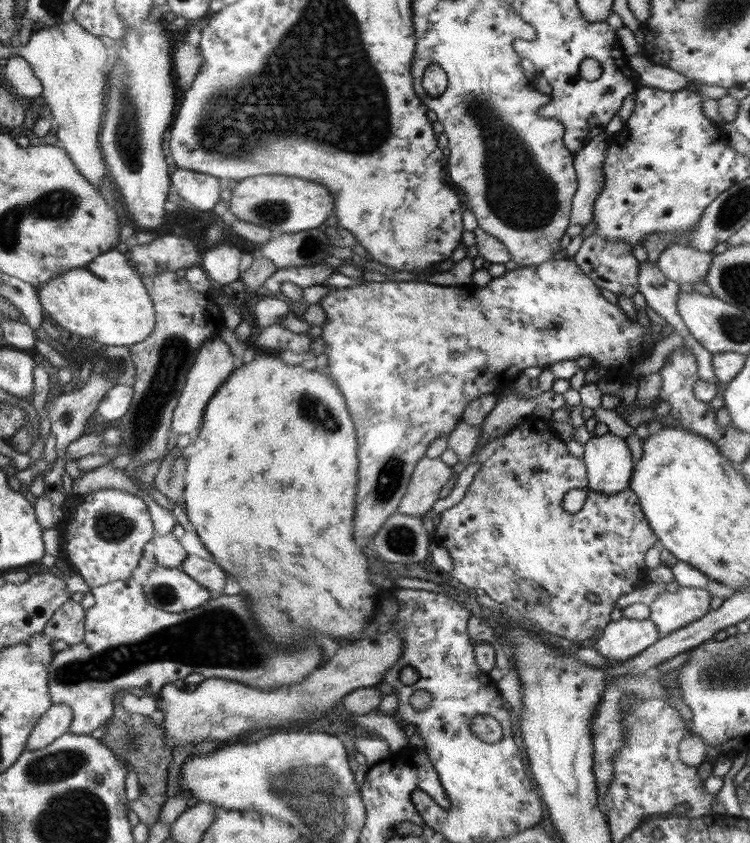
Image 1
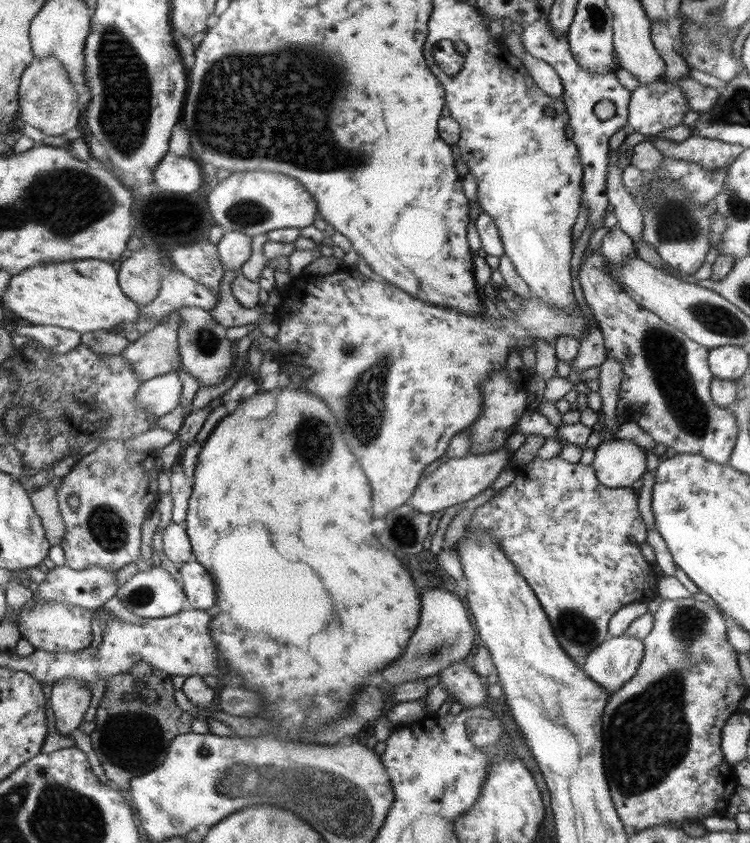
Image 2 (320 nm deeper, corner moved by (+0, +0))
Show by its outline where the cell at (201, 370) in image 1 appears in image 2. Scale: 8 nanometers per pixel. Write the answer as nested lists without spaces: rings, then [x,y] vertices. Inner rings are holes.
[[[184,305],[177,308],[180,314],[178,329],[178,350],[181,356],[182,368],[189,372],[201,386],[216,386],[223,382],[234,367],[230,347],[232,342],[226,338],[225,326],[218,324],[212,313],[203,308]]]

